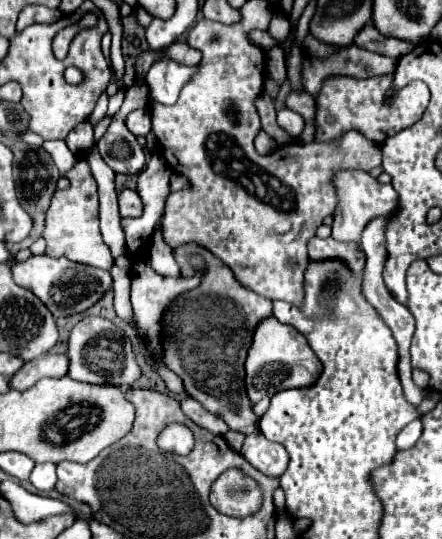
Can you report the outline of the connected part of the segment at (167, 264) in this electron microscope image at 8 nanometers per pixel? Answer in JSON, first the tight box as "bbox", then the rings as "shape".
{"bbox":[148,222,178,276],"shape":[[[158,222],[158,230],[154,230],[152,240],[148,244],[148,262],[152,268],[158,270],[158,274],[162,276],[178,276],[178,264],[172,258],[172,250],[170,246],[164,242],[164,236],[160,234],[160,222]]]}

